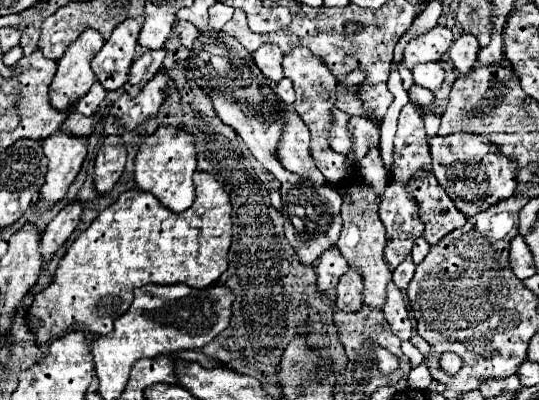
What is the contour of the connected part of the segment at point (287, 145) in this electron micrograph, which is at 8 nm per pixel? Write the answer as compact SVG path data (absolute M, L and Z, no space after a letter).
M285 107L285 129L283 129L283 139L279 143L279 161L287 171L301 175L315 185L323 185L327 183L327 179L315 167L309 145L311 145L311 135L307 131L307 125L303 123L303 119L299 119L293 107L289 109Z

